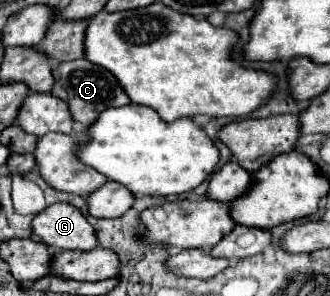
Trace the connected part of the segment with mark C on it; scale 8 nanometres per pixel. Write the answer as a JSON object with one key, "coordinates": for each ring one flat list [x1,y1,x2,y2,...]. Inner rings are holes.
{"coordinates":[[77,59,77,61,55,65,53,95,61,97,63,101,69,103,73,119,77,123,81,123,85,129,97,121,101,111,105,111,109,107,119,107,119,105,131,103,129,95,125,95,125,91,121,87,121,83,117,83,117,77,111,71,99,69,95,63,91,65,87,59]]}

